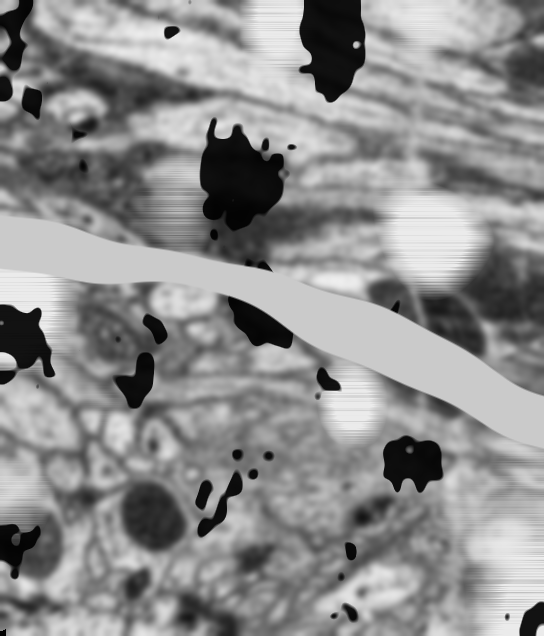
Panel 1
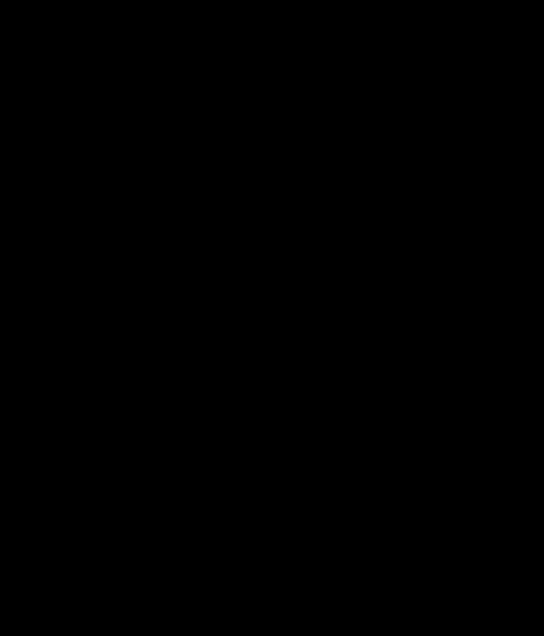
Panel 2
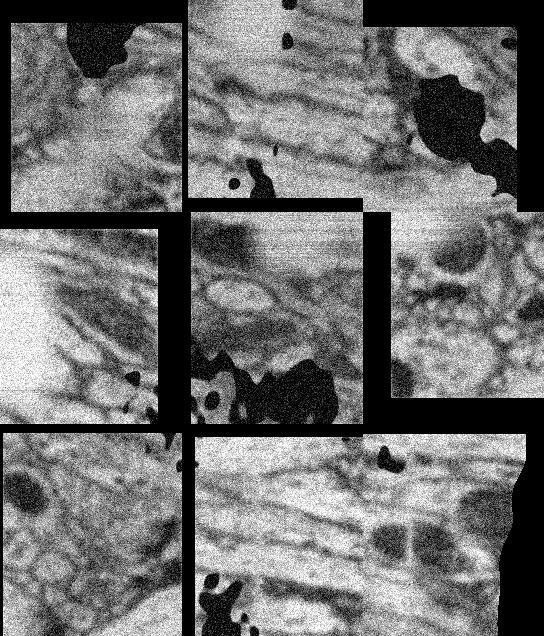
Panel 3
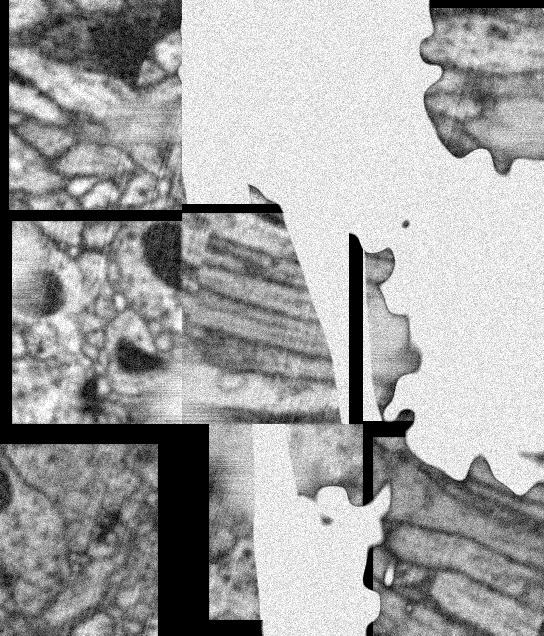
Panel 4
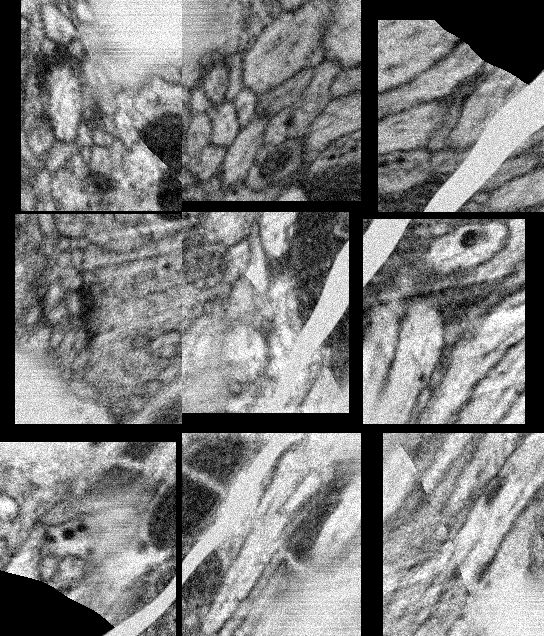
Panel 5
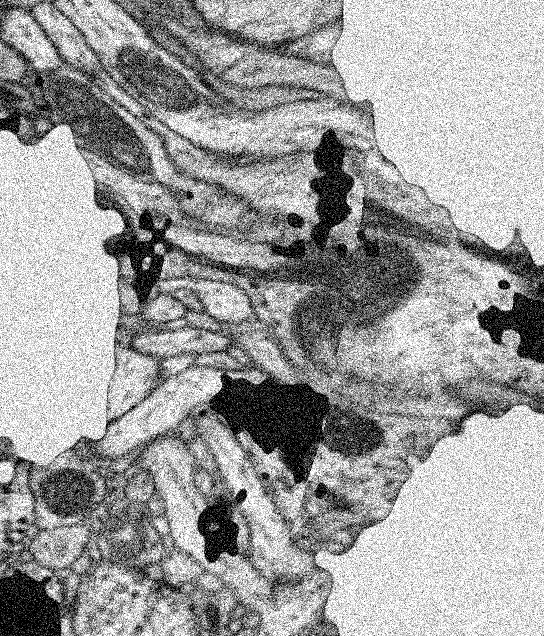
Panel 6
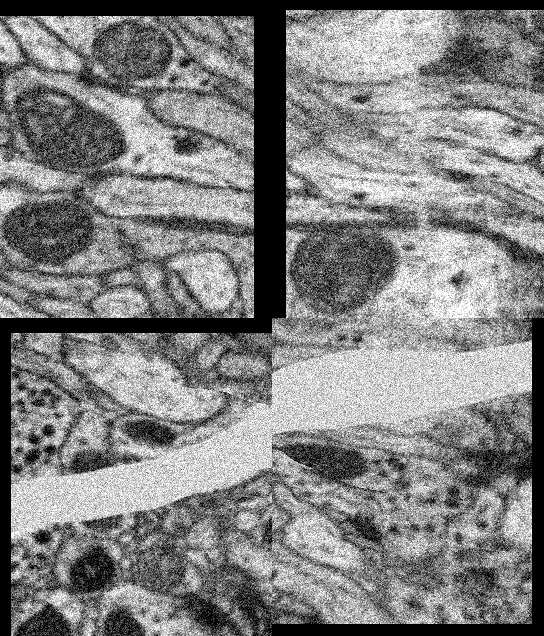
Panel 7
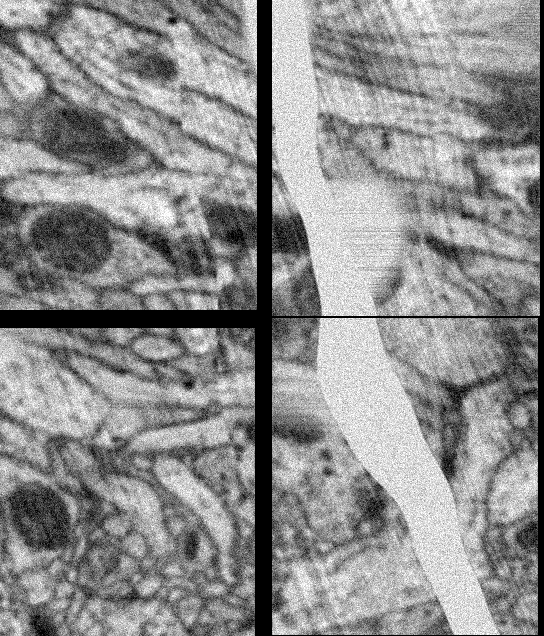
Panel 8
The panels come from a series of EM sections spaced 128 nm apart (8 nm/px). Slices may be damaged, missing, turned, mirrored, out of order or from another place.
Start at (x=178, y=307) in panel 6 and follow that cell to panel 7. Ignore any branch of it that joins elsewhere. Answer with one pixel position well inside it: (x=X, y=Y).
(x=117, y=305)

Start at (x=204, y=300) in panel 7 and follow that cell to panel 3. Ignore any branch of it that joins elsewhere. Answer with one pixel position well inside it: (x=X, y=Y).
(x=231, y=294)

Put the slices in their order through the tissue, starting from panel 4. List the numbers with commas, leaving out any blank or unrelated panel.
4, 5, 1, 3, 8, 6, 7

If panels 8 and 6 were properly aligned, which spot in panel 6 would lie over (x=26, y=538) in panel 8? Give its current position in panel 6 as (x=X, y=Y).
(x=52, y=510)

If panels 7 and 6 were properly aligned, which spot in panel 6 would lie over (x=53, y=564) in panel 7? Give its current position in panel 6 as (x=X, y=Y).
(x=25, y=541)

